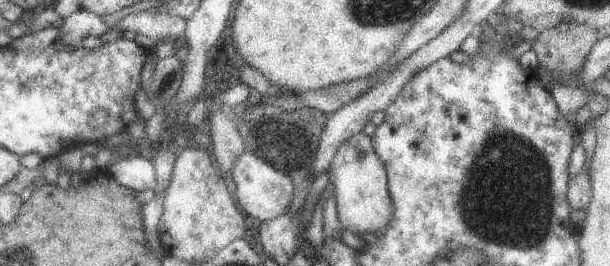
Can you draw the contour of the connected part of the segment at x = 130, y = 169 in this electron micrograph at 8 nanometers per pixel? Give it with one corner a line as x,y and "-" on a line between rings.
139,155
125,158
123,161
111,162
103,174
111,175
117,184
136,192
141,190
153,191
155,188
153,163

